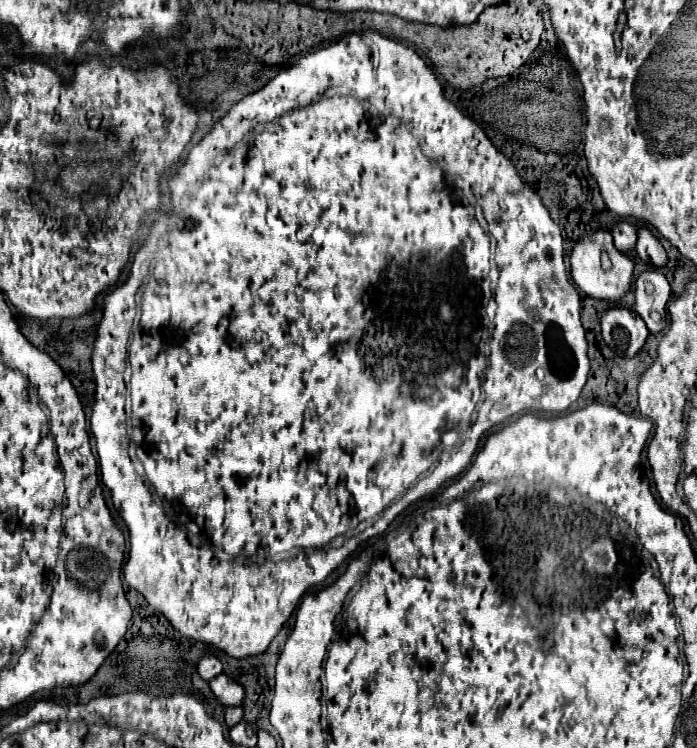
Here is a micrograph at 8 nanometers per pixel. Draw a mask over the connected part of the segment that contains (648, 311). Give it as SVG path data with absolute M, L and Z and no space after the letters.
M650 270L638 276L634 284L636 314L646 322L652 334L658 334L666 328L666 308L670 302L670 284L666 276L658 270Z

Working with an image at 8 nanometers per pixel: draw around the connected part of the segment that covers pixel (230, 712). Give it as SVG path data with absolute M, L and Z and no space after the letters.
M232 706L232 708L226 708L224 716L226 716L228 728L234 728L244 718L244 710L242 710L242 706Z

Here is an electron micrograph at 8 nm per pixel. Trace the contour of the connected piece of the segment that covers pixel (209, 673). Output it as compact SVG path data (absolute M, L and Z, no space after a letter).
M214 656L202 658L202 660L198 662L198 672L200 672L200 676L202 676L204 680L212 680L214 676L222 674L222 662L220 662L218 658L214 658Z

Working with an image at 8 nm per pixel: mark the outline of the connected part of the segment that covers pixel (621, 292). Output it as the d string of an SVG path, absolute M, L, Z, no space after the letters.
M600 230L592 236L582 238L570 254L570 264L572 264L574 282L590 298L598 298L598 300L606 300L606 302L618 302L628 294L628 290L632 286L634 264L626 254L622 254L614 246L612 236L606 230Z

